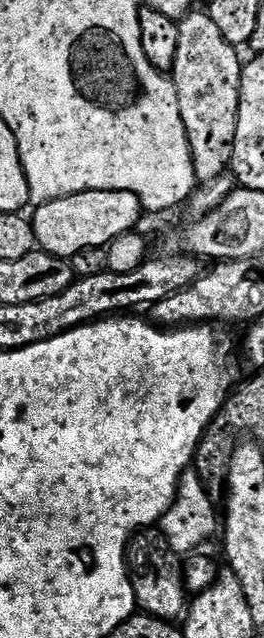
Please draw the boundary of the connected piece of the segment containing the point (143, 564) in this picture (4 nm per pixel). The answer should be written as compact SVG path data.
M160 529L138 530L130 538L129 547L125 550L125 563L129 566L129 578L133 581L138 607L144 613L166 620L180 619L186 613L187 591L183 581L183 558L174 552L171 544L167 544L167 536L163 536Z

